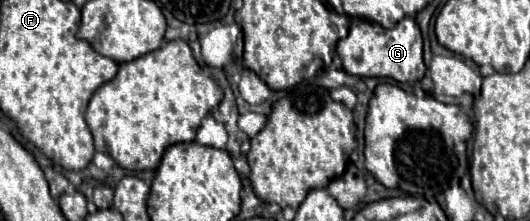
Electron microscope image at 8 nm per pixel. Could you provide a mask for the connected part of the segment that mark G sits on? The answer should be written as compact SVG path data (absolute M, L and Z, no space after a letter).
M354 17L350 21L350 33L346 39L340 39L336 47L342 67L350 75L358 77L392 77L400 83L420 81L424 77L424 59L422 59L422 35L414 19L404 17L396 27L384 29L378 23Z

